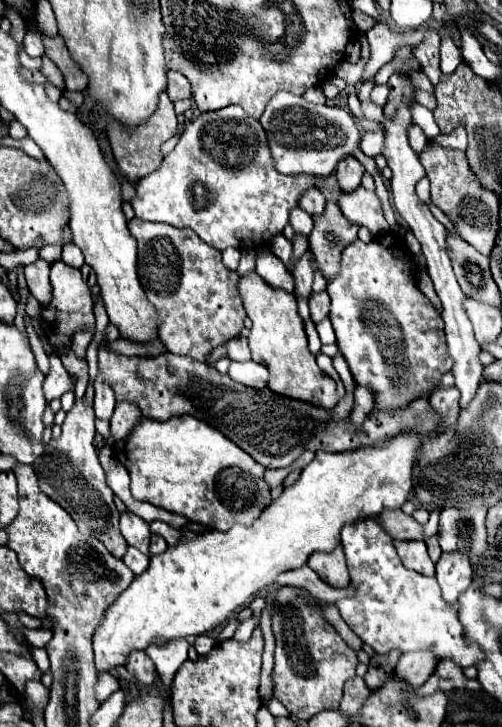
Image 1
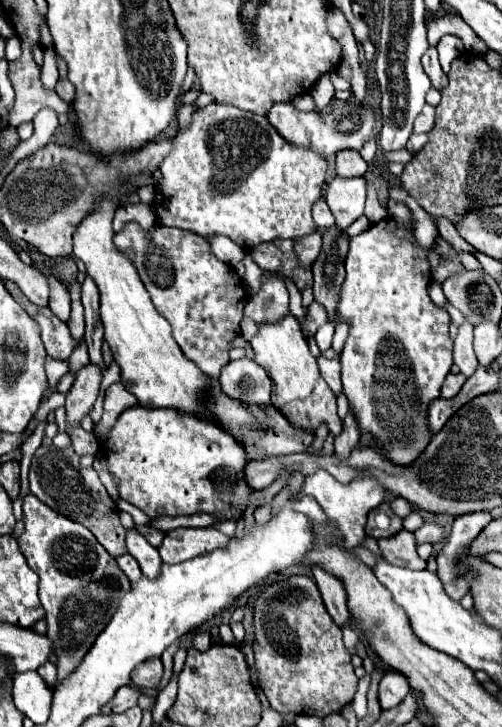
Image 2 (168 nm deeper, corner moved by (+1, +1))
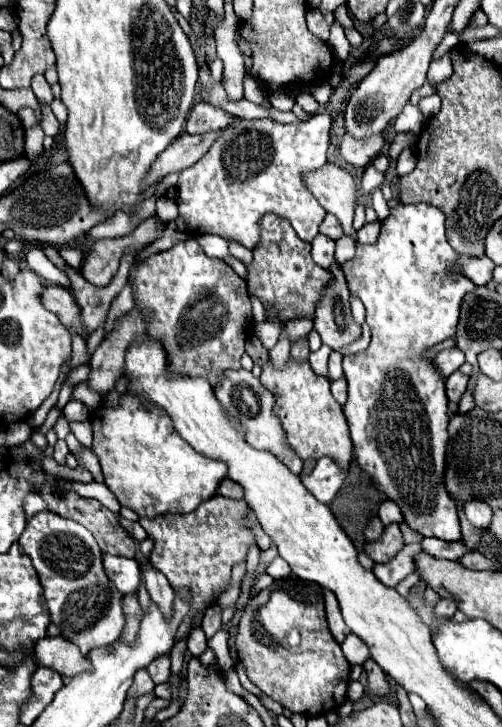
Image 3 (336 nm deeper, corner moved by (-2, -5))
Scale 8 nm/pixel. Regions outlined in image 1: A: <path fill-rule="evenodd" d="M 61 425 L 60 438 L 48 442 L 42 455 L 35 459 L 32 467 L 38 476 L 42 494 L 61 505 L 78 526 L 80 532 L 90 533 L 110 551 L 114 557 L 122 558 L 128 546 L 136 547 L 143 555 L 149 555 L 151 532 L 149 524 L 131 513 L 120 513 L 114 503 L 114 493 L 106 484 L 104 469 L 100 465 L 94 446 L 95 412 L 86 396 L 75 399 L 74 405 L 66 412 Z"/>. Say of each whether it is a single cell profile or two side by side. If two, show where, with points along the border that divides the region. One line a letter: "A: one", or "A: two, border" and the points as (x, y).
A: two, border (121, 513), (118, 527), (121, 535), (129, 545)

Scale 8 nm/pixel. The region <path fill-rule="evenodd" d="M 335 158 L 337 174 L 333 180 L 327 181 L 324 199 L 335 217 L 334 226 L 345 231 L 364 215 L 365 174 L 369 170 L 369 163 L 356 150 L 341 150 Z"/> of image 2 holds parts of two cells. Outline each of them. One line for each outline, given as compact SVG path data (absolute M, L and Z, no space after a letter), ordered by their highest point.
M341 150L335 155L336 176L341 178L361 178L365 177L369 170L369 163L361 158L359 151Z
M336 176L333 180L327 181L325 189L324 199L335 217L334 226L345 231L357 218L364 215L365 177L341 178Z

